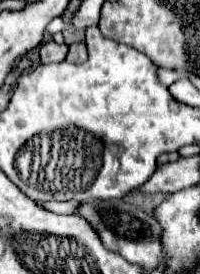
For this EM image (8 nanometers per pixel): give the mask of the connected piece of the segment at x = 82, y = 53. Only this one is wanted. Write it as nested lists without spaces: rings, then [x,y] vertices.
[[[73,43],[71,49],[69,49],[69,55],[67,55],[67,61],[81,63],[85,59],[87,59],[87,47],[85,47],[85,43]]]

